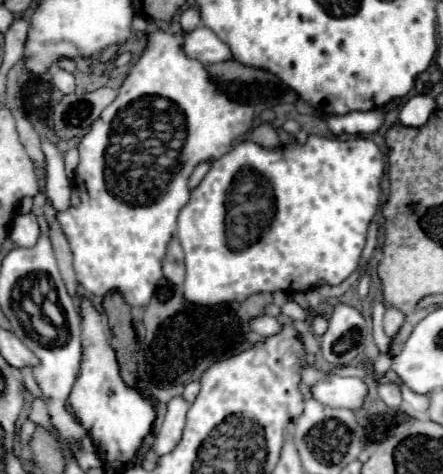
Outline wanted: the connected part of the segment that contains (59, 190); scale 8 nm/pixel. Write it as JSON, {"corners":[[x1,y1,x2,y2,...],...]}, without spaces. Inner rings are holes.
{"corners":[[42,142,44,154,46,154,46,196,50,198,52,206,58,212,64,212,70,208,70,180,64,172,64,160,60,156,60,150,52,146,50,142]]}

